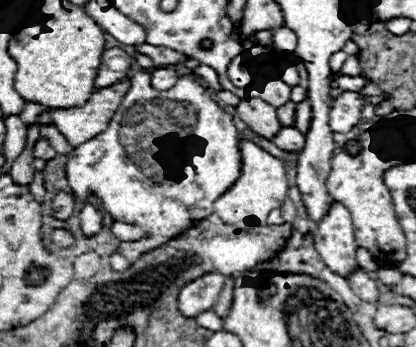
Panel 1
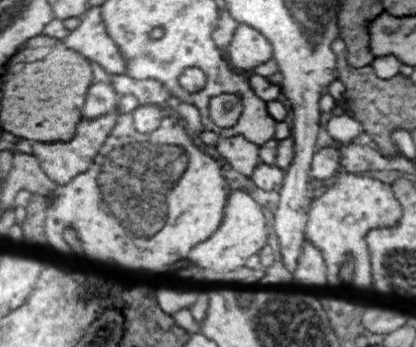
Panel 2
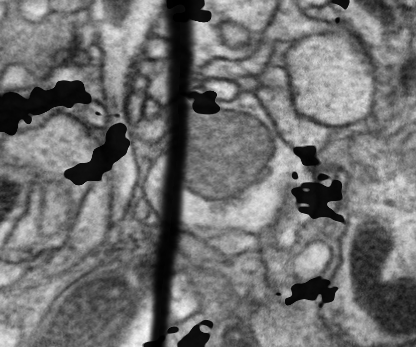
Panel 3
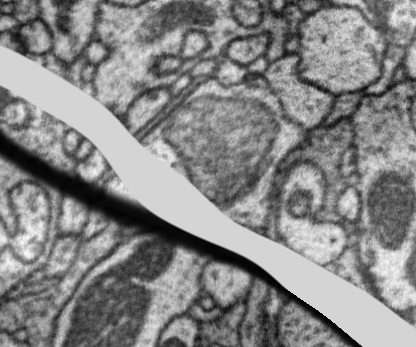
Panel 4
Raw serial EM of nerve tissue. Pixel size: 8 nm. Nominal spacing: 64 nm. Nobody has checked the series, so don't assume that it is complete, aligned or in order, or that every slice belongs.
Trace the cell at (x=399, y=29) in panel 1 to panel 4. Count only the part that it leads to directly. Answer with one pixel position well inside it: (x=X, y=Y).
(x=6, y=23)

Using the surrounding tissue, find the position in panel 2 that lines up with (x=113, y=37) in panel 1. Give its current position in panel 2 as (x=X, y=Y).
(x=101, y=70)

